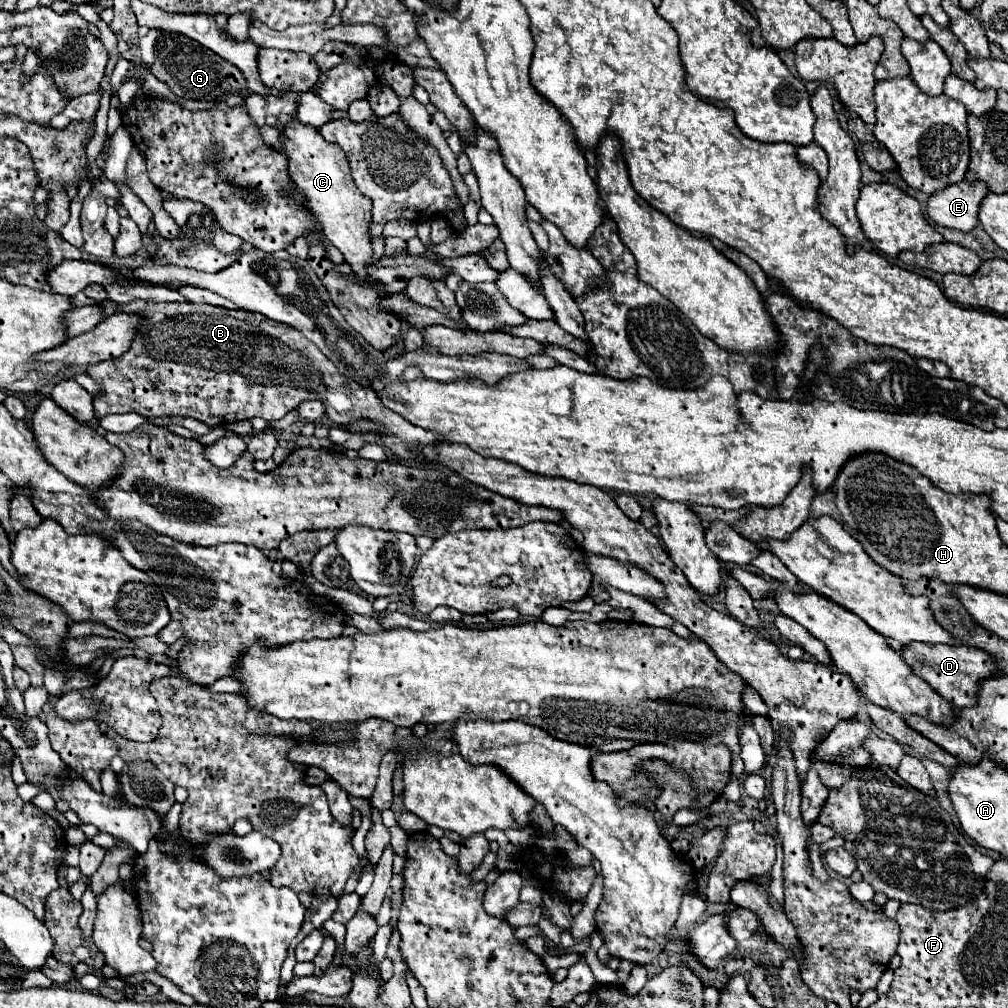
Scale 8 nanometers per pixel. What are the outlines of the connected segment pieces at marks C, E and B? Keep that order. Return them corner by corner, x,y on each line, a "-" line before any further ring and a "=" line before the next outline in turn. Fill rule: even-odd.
299,121
289,123
283,133
283,153
289,157
289,175
299,191
307,197
309,209
325,229
325,237
343,253
345,263
351,265
351,271
357,273
357,277
369,277
367,267
373,263
373,237
369,235
371,201
355,187
345,153
341,153
337,145
327,143
315,127
=
961,181
959,185
949,185
927,199
929,219
939,227
963,233
973,231
979,225
979,205
987,193
989,189
981,181
=
153,303
141,311
131,311
139,315
141,323
133,337
133,343
127,353
119,359
101,361
87,365
87,375
95,379
101,387
101,393
93,397
95,419
101,419
109,413
129,413
137,411
149,419
155,417
193,417
207,425
227,425
241,419
261,417
265,421
281,419
301,401
319,399
325,405
325,413
339,425
349,425
355,419
371,419
383,427
383,445
399,459
419,459
415,445
417,443
439,443
439,435
425,431
399,413
387,409
379,395
373,389
359,385
357,381
341,375
337,365
329,361
317,345
305,339
297,329
277,323
261,313
235,311
215,305
195,305
195,303
-
335,395
349,399
349,409
341,405
341,411
335,409

